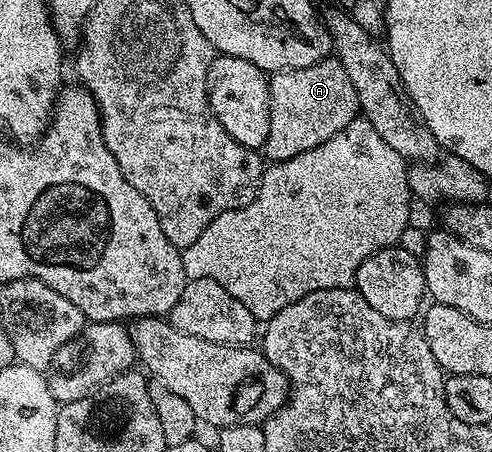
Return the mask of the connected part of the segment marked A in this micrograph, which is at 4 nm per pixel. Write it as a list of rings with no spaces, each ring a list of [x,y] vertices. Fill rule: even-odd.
[[[330,56],[307,68],[280,70],[269,78],[269,132],[263,144],[264,157],[274,162],[285,162],[301,152],[322,146],[332,136],[345,130],[347,124],[360,113],[355,86],[336,57]]]

